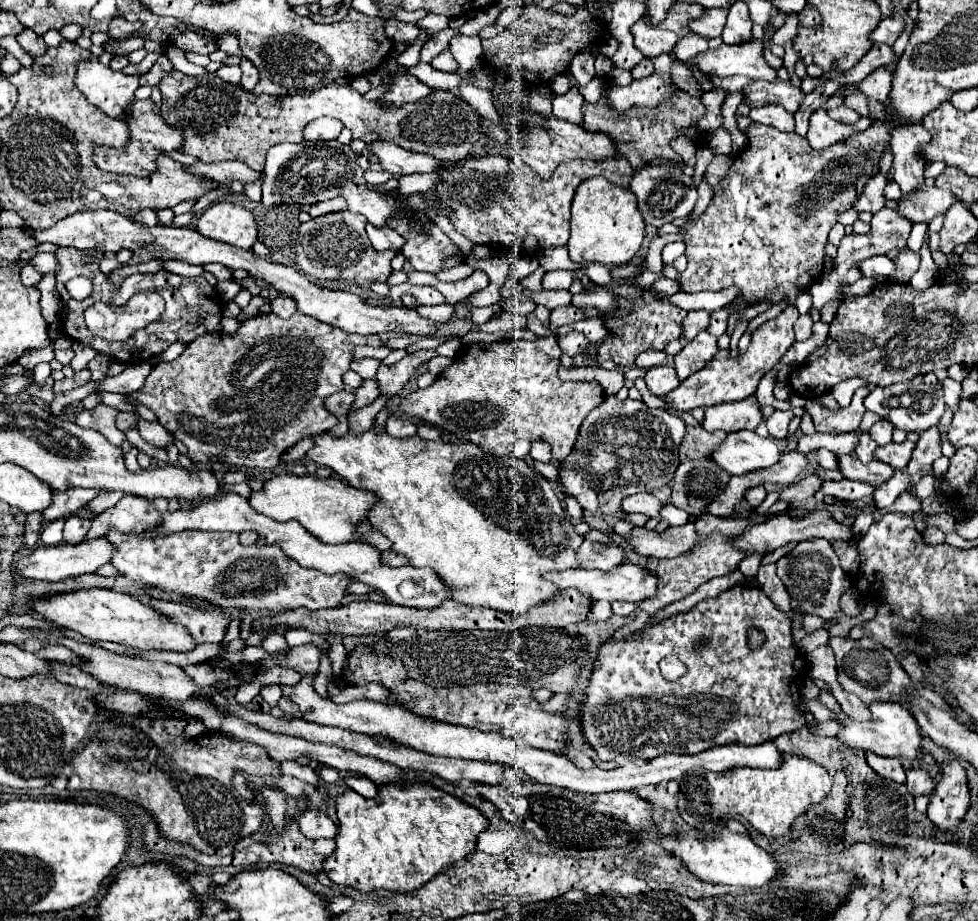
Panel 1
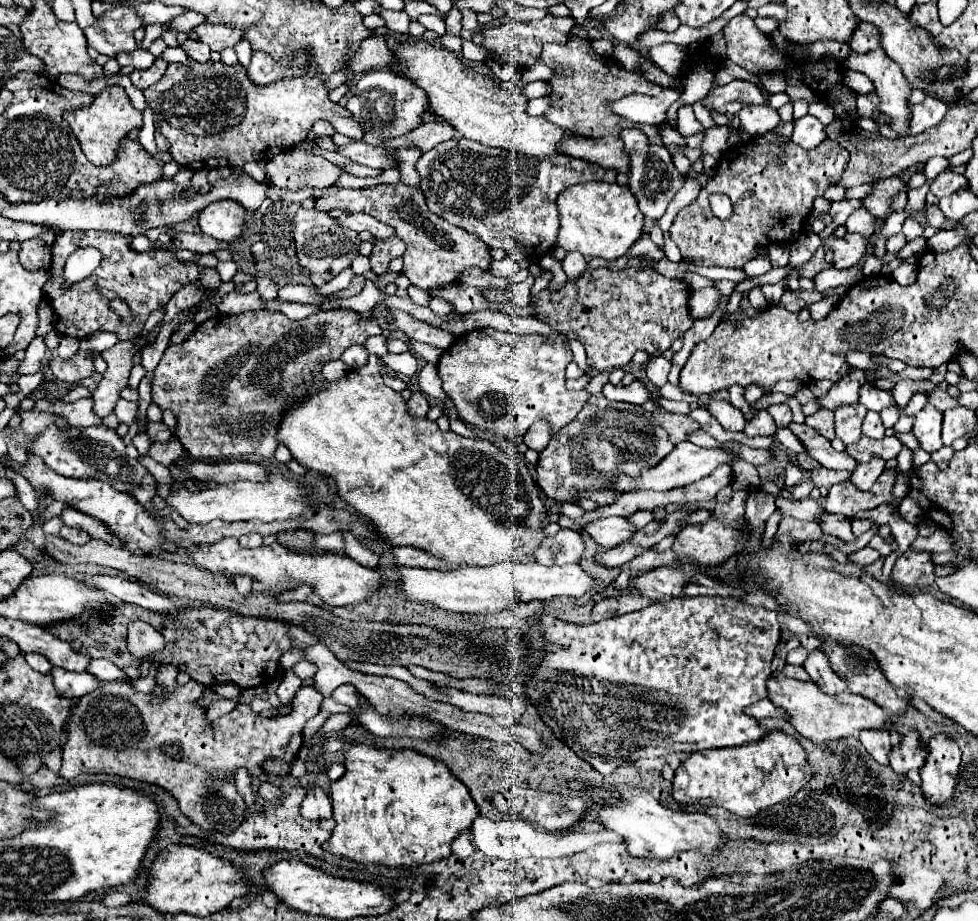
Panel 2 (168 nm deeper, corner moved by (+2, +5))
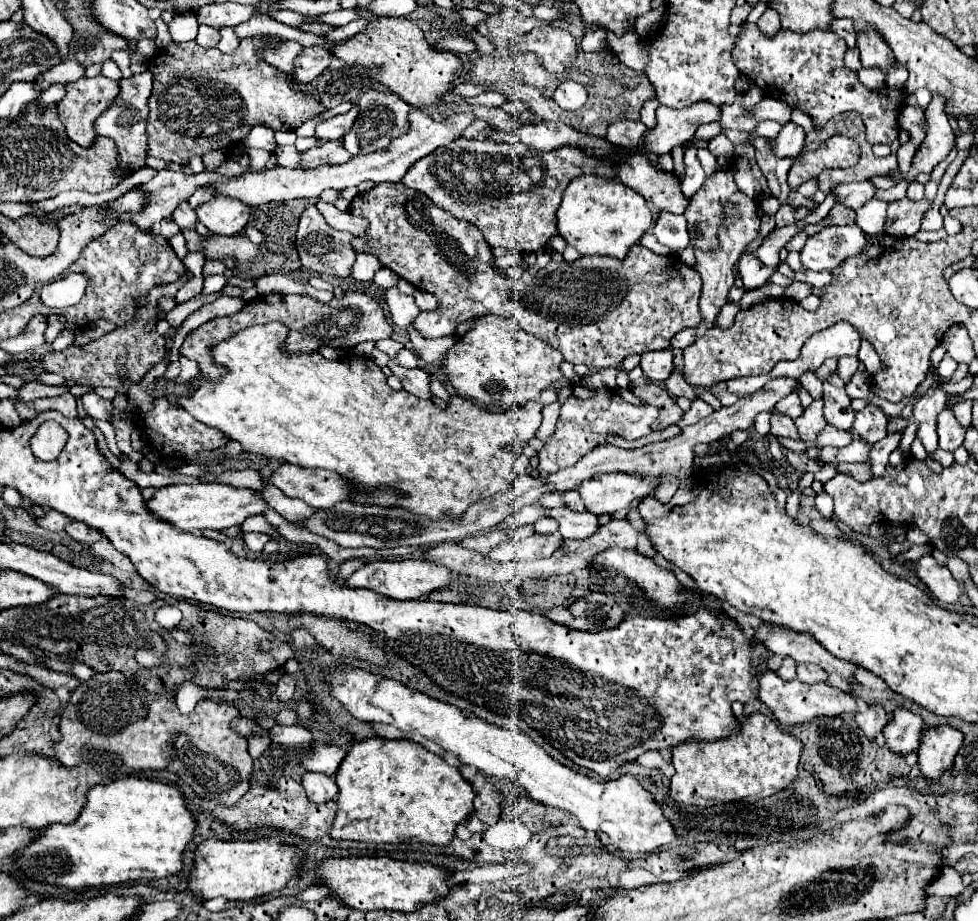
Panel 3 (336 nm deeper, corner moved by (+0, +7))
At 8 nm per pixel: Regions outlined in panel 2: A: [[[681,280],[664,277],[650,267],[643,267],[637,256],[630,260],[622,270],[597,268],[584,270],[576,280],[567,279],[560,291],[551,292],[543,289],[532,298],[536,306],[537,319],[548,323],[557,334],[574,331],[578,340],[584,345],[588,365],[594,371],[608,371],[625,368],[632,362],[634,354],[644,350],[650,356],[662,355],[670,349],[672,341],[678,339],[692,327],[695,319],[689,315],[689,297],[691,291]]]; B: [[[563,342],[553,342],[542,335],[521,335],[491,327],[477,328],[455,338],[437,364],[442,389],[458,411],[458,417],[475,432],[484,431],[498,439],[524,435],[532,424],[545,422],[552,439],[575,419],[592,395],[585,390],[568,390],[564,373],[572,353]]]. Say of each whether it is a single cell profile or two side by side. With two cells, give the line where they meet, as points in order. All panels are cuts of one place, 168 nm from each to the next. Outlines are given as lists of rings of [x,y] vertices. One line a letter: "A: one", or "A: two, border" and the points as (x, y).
A: one
B: one

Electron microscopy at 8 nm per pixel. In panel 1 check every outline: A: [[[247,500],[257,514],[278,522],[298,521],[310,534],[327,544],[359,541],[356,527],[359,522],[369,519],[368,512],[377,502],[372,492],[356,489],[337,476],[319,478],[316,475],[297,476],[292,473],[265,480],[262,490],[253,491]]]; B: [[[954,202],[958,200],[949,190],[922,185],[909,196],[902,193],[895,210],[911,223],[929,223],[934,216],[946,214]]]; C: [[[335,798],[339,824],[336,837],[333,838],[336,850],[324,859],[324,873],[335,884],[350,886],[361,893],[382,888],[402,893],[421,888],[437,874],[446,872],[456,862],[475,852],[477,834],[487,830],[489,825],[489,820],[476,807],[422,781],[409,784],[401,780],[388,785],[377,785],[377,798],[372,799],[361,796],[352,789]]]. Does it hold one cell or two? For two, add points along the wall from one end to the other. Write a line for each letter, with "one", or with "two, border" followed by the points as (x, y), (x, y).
A: one
B: one
C: one

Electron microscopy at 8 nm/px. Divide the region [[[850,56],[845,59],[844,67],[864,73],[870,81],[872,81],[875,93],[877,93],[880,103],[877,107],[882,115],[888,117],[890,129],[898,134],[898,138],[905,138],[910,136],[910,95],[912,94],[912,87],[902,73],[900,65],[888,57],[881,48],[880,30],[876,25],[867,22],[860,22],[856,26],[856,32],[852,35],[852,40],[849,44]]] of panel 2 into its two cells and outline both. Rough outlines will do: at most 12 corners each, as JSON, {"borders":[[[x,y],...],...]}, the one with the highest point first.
{"borders":[[[860,22],[849,44],[850,52],[868,53],[881,48],[876,25]],[[883,48],[850,52],[844,67],[864,73],[898,138],[910,136],[913,88]]]}

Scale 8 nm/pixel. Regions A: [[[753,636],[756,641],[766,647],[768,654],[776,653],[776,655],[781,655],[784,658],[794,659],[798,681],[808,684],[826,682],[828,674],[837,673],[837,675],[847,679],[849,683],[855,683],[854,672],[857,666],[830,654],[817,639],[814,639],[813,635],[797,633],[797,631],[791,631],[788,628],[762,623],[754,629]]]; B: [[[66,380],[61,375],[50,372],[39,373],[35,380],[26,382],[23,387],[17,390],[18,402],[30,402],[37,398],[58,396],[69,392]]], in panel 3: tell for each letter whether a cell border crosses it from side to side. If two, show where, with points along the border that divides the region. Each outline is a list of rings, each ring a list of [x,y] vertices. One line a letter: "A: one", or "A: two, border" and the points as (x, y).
A: two, border (796, 664), (815, 663), (829, 673)
B: two, border (35, 380), (46, 384), (64, 386)

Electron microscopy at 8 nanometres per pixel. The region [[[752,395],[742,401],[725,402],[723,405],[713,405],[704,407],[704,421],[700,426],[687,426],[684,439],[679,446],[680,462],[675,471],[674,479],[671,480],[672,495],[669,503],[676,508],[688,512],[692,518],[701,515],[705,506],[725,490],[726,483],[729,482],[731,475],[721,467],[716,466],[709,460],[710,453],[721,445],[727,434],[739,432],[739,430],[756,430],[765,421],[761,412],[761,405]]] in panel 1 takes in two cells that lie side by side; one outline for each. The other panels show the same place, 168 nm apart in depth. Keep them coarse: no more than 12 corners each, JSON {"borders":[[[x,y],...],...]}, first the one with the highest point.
{"borders":[[[752,395],[704,407],[707,432],[756,430],[765,421]],[[687,426],[669,503],[701,515],[731,478],[709,460],[727,432]]]}

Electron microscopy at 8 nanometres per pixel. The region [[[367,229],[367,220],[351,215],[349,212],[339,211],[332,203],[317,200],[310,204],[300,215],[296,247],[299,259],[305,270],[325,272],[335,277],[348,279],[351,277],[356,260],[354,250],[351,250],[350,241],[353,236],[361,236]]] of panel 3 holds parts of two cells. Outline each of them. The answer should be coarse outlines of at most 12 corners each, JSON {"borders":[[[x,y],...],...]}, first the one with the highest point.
{"borders":[[[316,199],[315,206],[332,229],[361,236],[366,219]],[[310,204],[295,241],[303,268],[351,277],[350,232]]]}

